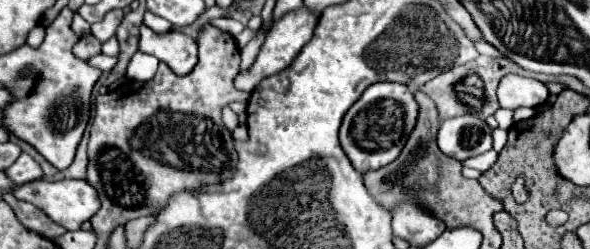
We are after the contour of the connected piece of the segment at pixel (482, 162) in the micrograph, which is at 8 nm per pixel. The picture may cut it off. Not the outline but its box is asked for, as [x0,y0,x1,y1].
[463,150,497,172]

